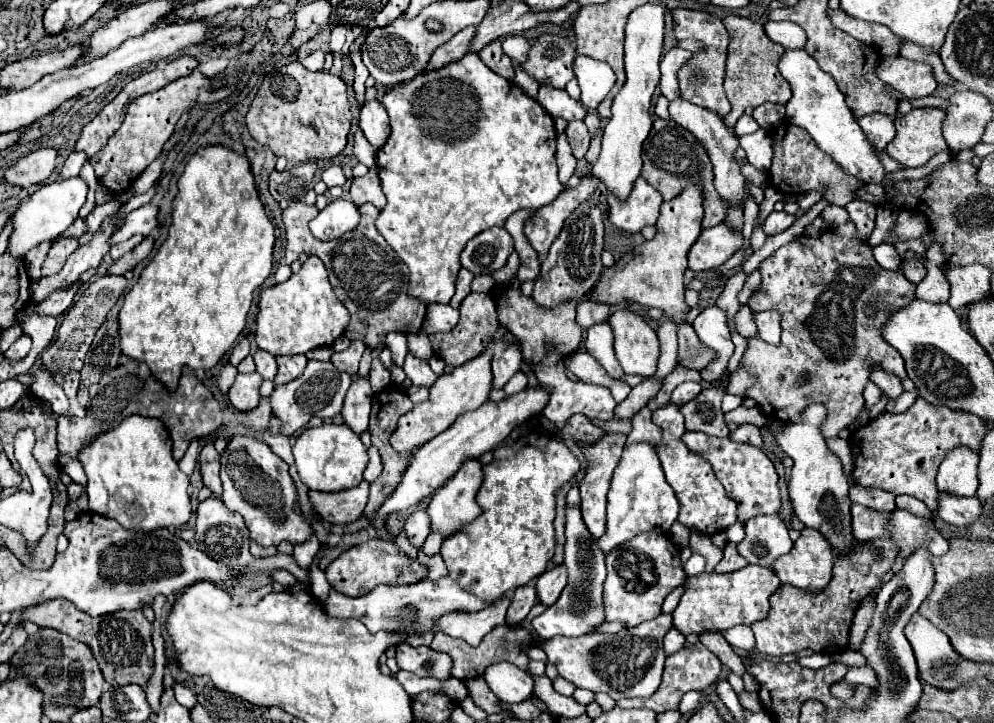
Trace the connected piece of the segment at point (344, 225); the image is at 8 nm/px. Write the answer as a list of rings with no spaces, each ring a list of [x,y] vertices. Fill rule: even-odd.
[[[335,199],[309,223],[313,237],[331,241],[347,231],[353,231],[361,221],[359,207],[349,199]]]

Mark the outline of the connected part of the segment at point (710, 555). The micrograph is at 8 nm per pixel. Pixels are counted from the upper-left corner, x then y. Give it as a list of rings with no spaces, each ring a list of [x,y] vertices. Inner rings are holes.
[[[691,529],[691,547],[695,553],[703,555],[707,559],[707,567],[705,571],[713,571],[713,567],[721,561],[721,555],[723,555],[723,549],[717,549],[711,539],[703,533],[699,533],[697,529]]]

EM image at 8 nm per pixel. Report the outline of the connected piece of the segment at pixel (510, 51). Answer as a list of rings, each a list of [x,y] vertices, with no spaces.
[[[509,35],[503,39],[503,51],[517,63],[525,63],[527,51],[529,51],[529,41],[523,35]]]

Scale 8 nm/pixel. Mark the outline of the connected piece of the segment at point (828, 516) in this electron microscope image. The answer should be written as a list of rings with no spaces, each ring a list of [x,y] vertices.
[[[813,403],[801,411],[799,421],[777,423],[769,419],[763,429],[767,429],[773,435],[779,449],[793,459],[789,495],[797,517],[805,527],[815,527],[823,535],[827,535],[827,539],[831,541],[837,553],[845,553],[857,543],[857,539],[851,533],[849,479],[843,475],[843,465],[839,457],[833,451],[829,451],[827,441],[821,433],[821,425],[825,423],[825,417],[827,417],[827,407],[823,407],[823,403]]]

